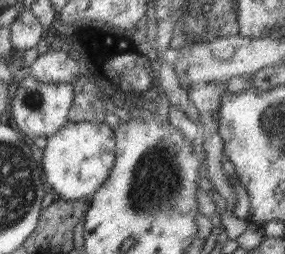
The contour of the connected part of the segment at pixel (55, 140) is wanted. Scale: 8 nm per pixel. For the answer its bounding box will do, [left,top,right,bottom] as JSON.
[38,122,115,201]

